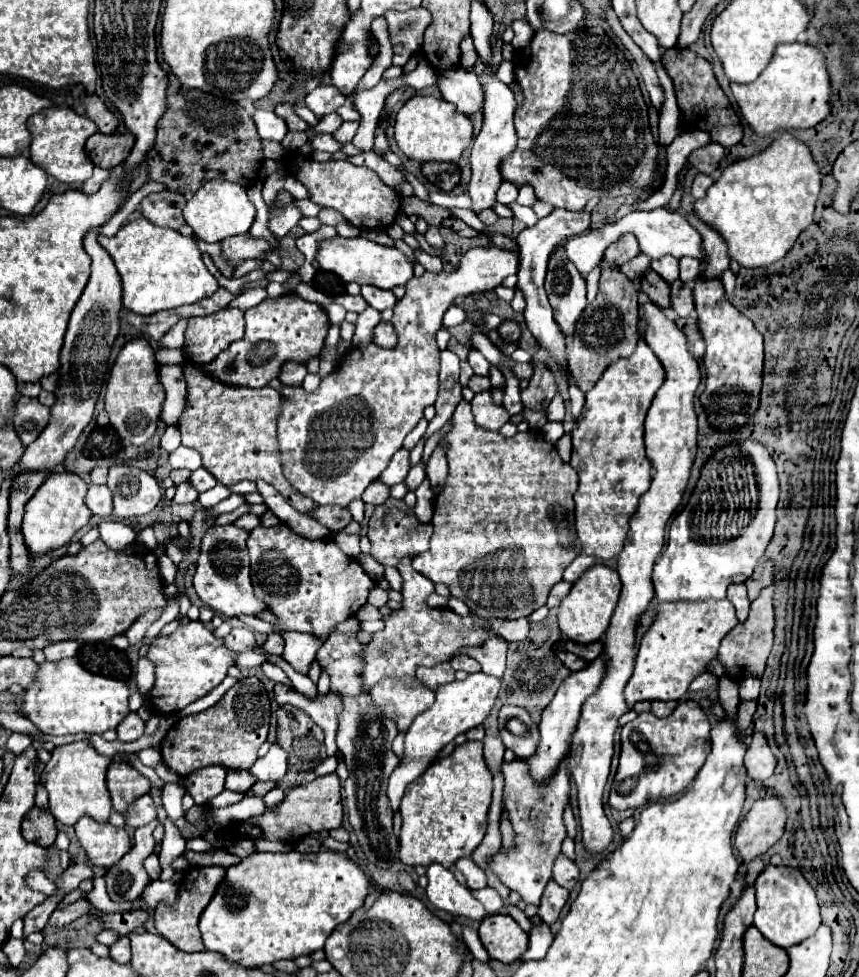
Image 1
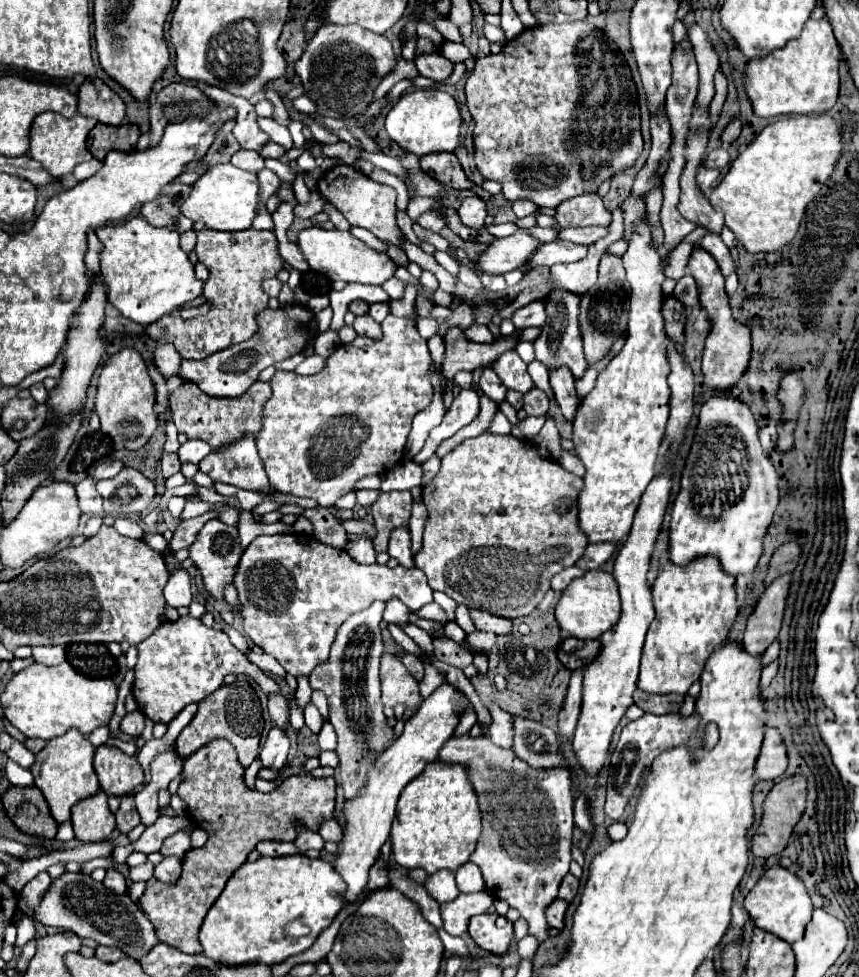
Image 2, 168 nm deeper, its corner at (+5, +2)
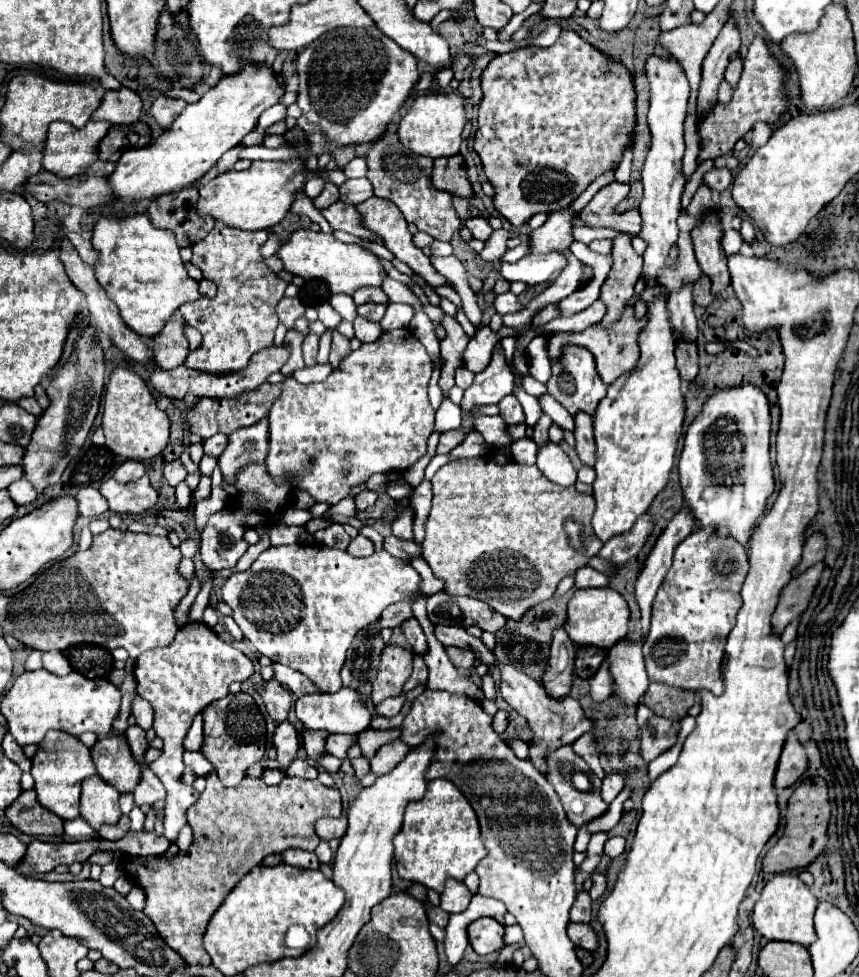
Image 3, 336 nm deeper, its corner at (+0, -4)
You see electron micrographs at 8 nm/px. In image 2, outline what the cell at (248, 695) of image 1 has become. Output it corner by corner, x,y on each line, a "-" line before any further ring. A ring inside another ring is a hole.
238,679
230,685
222,685
220,689
216,689
216,693
208,695
204,701
198,703
198,713
188,723
188,727
184,727
182,733
178,735
174,751
182,759
186,759
192,753
196,753
200,747
208,745
210,741
226,739
234,745
240,765
248,767
258,757
258,743
260,743
262,727
264,727
264,719
262,719
260,699
248,681

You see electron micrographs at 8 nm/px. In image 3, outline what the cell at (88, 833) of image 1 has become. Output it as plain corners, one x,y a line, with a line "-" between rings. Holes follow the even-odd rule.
97,773
87,777
81,787
81,815
87,823
99,831
101,825
117,823
121,817
119,791
105,783

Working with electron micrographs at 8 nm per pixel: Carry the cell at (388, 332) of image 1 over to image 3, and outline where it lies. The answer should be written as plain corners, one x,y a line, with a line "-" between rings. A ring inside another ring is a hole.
355,317
353,321
353,329
355,329
355,337
361,341
361,343
369,343
369,341
375,341
381,337
383,329
379,323
373,323
373,321
367,321
363,317

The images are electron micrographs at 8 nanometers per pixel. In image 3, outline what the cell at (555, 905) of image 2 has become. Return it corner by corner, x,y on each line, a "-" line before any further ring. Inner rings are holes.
569,923
569,929
567,929
571,941
581,947
581,949
587,949
591,953
595,953
599,949
599,941
597,941
597,935
595,931
591,929
591,925
583,925
583,923

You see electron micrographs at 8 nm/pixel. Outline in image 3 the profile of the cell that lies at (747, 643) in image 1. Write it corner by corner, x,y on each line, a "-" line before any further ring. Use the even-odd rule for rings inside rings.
823,563
809,567
805,573
791,579
791,583
785,587
785,591
781,593
779,605
773,613
773,619
771,619
775,633
783,633
783,629
797,617
797,609
799,609
799,613
803,613
807,609
807,605
813,597
813,591
821,579
823,567
825,567

